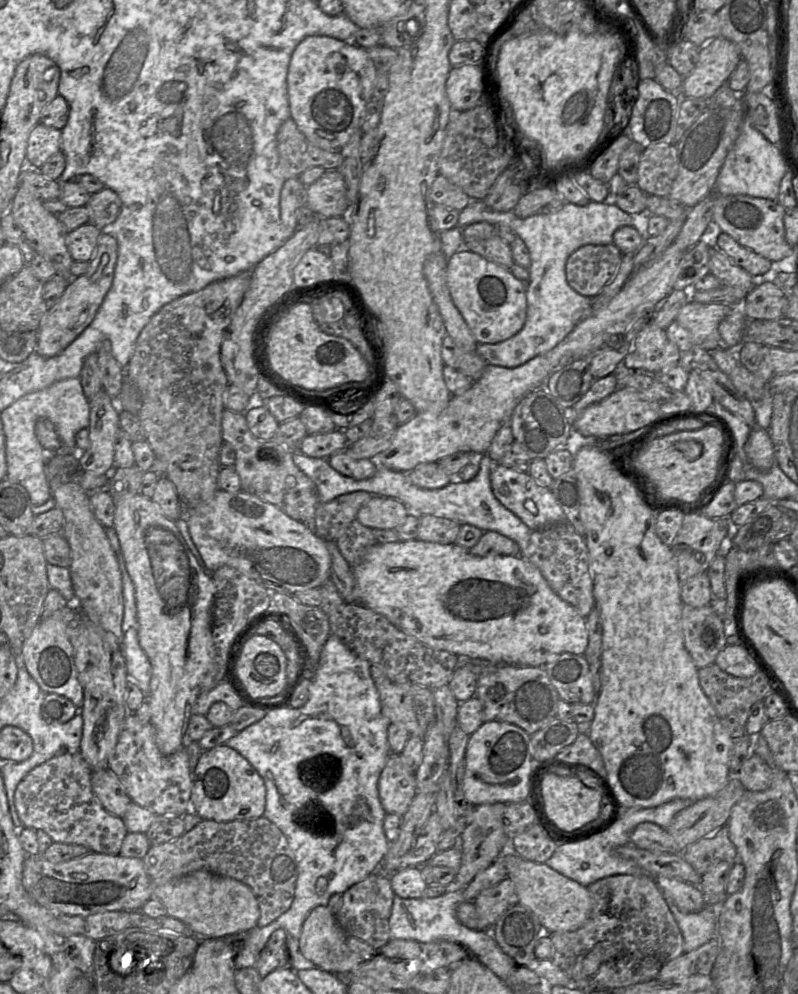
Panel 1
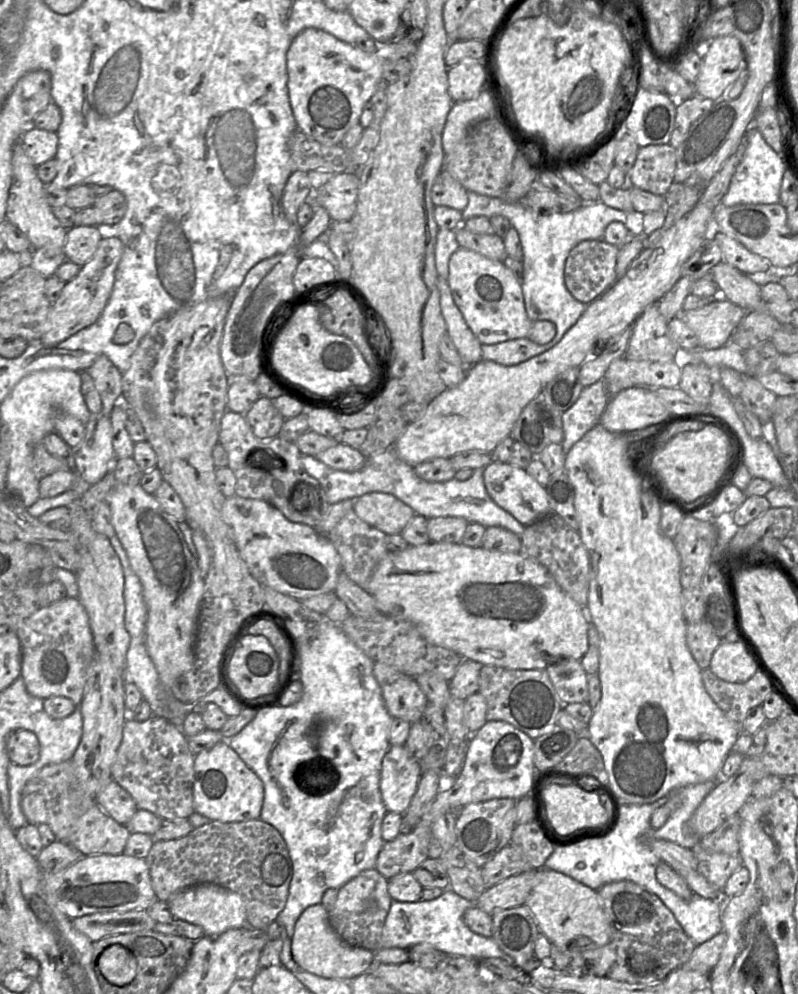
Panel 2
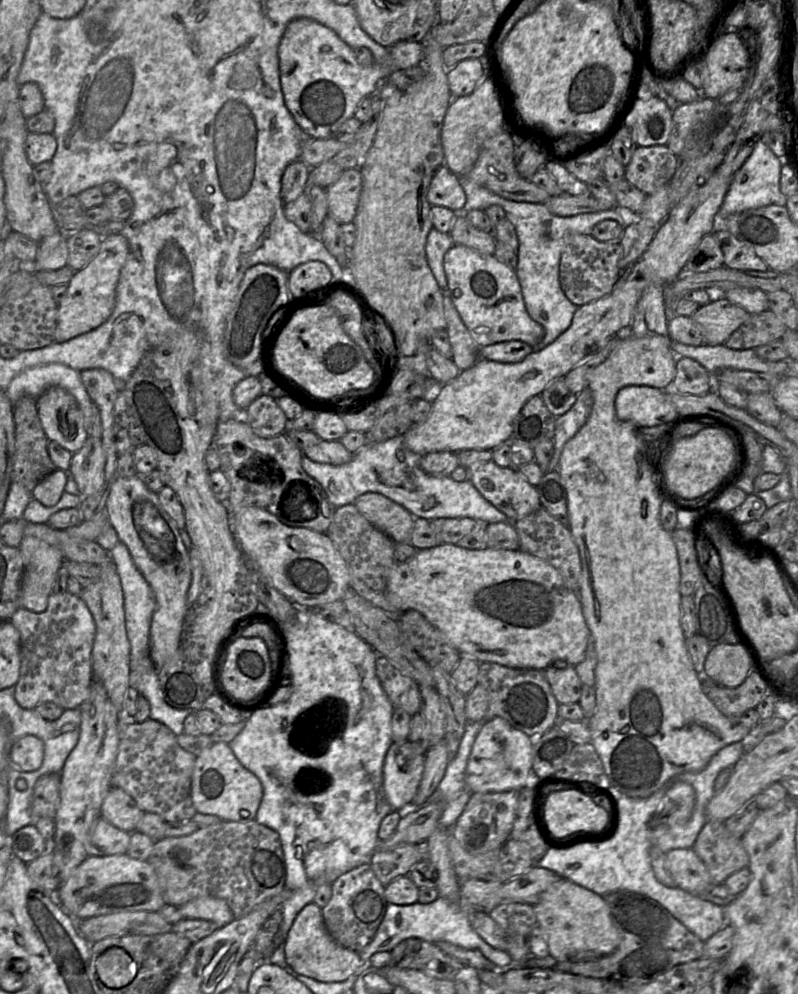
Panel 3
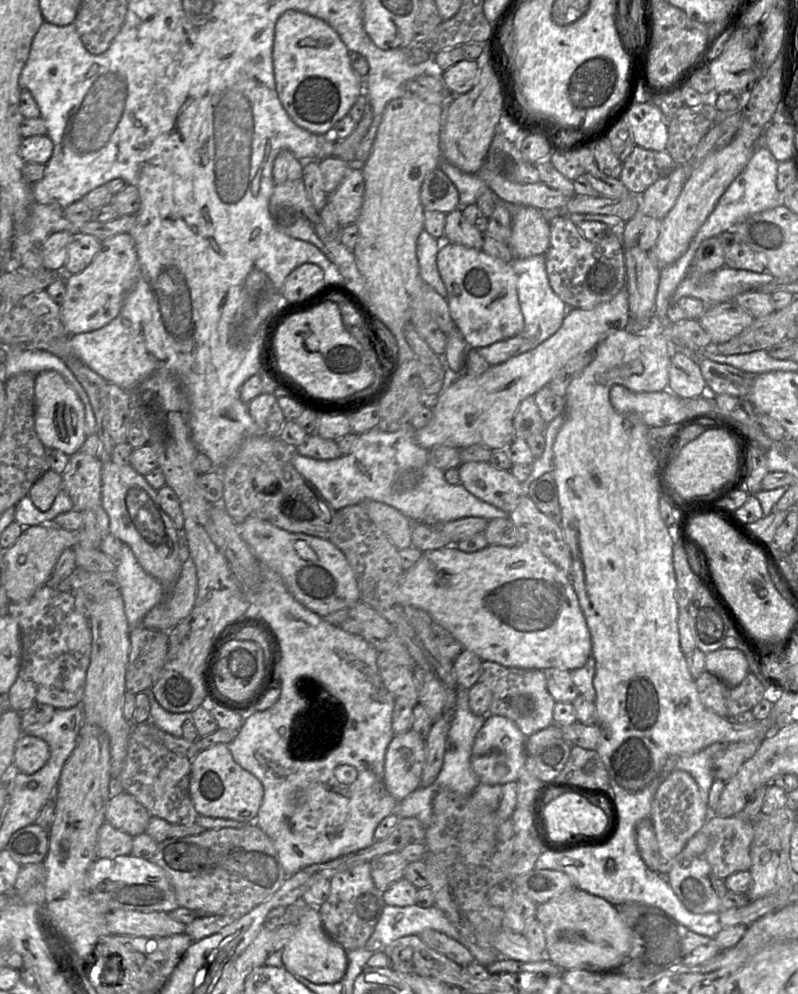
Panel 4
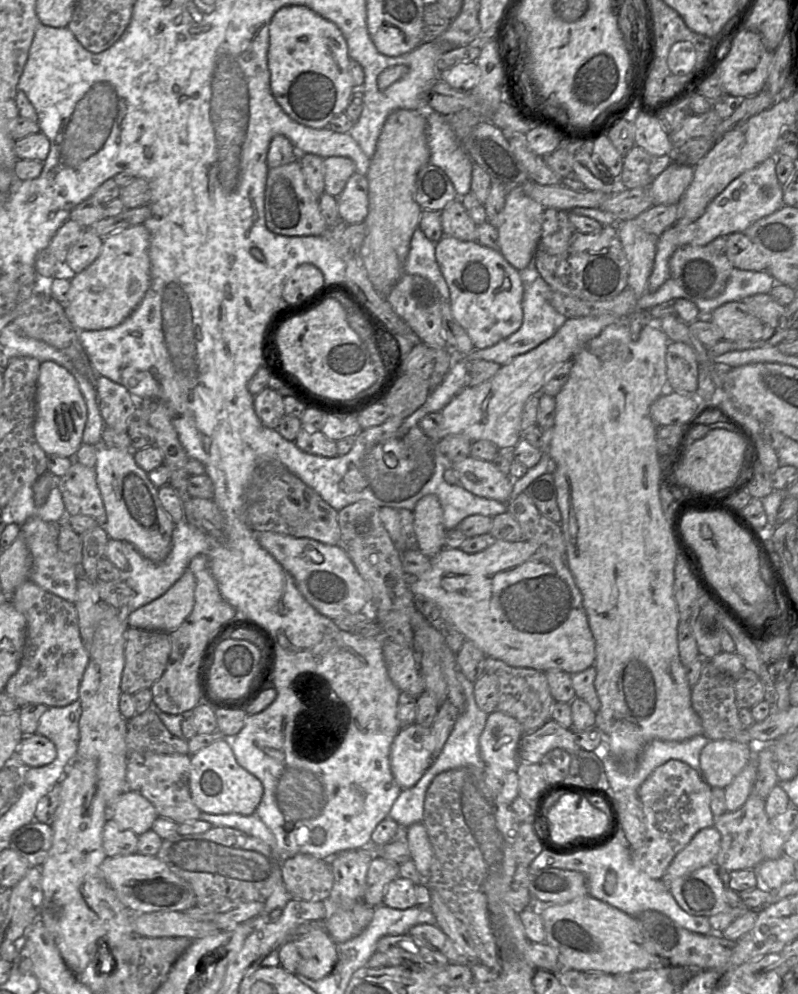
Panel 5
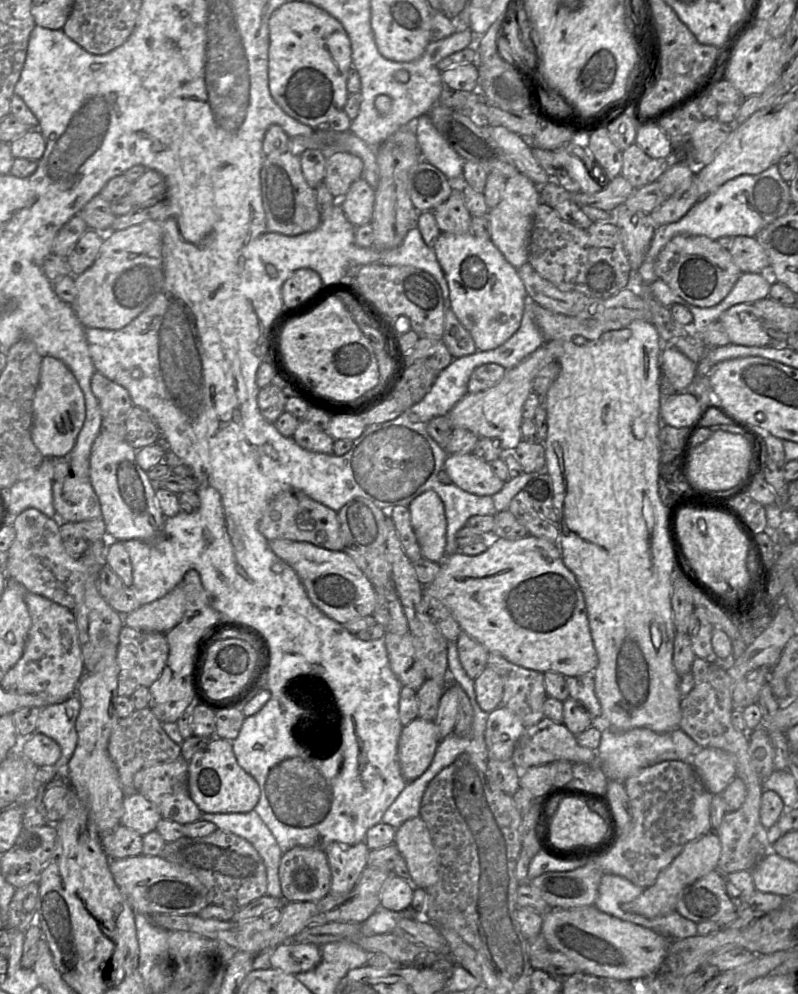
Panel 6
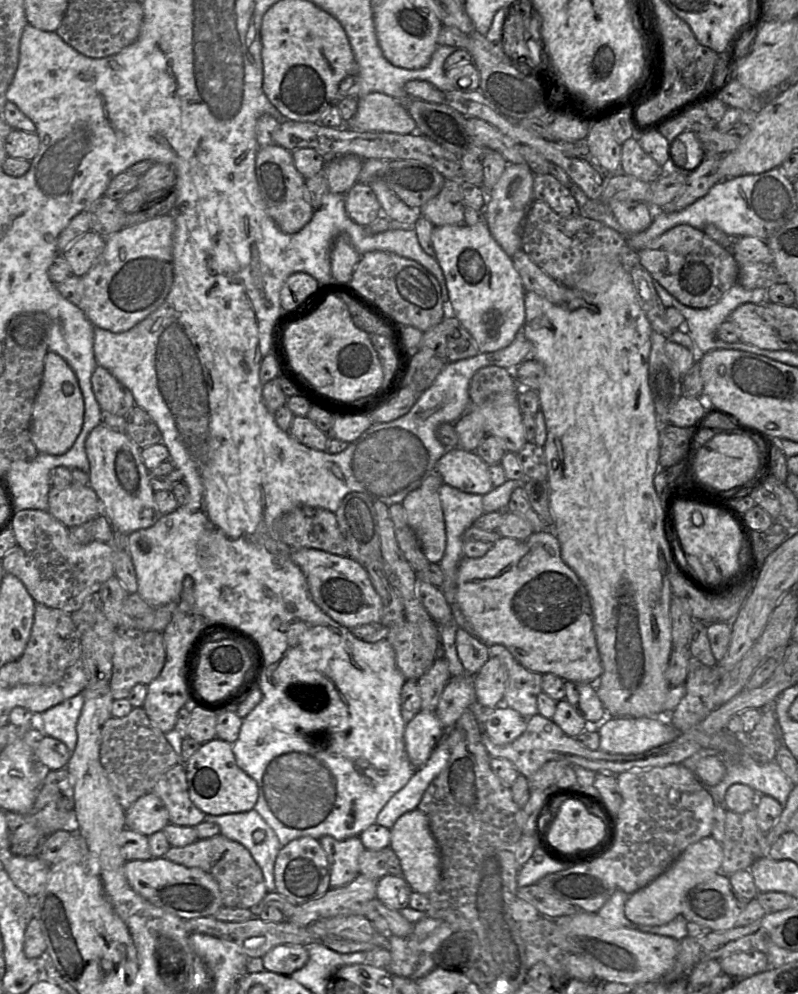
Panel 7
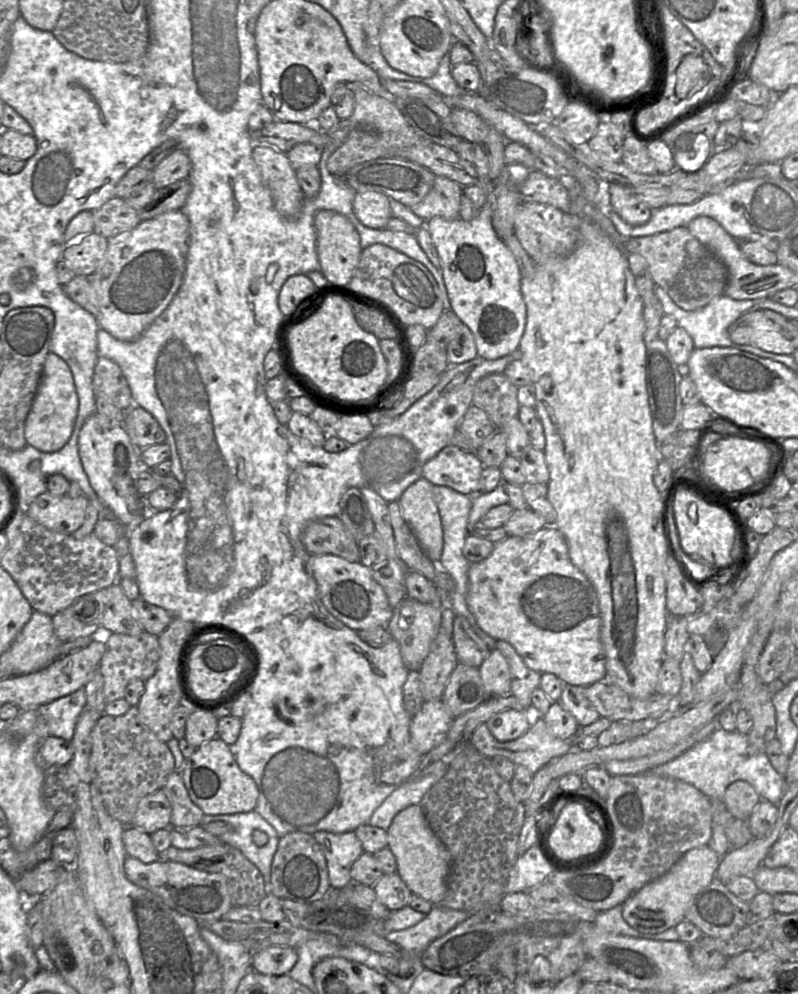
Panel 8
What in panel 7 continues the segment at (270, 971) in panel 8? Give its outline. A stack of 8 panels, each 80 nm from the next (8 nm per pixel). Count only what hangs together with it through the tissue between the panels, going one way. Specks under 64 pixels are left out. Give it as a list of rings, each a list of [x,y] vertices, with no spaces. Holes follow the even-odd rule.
[[[277,945],[262,956],[264,970],[290,976],[305,966],[309,953],[305,946]]]

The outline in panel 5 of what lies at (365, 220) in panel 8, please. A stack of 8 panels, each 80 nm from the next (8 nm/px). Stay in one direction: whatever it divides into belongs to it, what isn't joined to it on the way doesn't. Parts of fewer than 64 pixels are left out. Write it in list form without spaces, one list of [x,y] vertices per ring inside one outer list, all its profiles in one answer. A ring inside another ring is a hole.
[[[355,172],[337,197],[337,209],[345,225],[363,223],[368,214],[368,181],[365,175]]]

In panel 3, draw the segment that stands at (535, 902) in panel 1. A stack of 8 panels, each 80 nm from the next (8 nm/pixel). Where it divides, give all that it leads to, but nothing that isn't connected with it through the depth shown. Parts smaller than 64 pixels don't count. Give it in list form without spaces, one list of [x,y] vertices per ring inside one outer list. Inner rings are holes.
[[[567,879],[552,884],[534,905],[537,925],[546,936],[549,956],[557,962],[596,959],[612,953],[620,936],[604,898]]]

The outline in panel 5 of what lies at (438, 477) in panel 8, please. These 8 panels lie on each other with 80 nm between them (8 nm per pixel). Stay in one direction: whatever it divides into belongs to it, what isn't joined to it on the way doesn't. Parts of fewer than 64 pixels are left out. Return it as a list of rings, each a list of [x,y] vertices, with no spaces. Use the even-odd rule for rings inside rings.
[[[468,456],[456,462],[451,467],[457,473],[460,486],[470,493],[486,499],[496,500],[500,503],[508,503],[513,490],[514,480],[510,475],[505,475],[499,471],[492,462]]]

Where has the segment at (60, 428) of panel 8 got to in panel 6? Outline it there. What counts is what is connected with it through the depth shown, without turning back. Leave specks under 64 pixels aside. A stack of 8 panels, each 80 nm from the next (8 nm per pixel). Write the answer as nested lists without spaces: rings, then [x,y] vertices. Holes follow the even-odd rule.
[[[44,356],[33,399],[31,438],[44,457],[66,456],[74,447],[85,420],[85,400],[71,370],[61,360]]]

